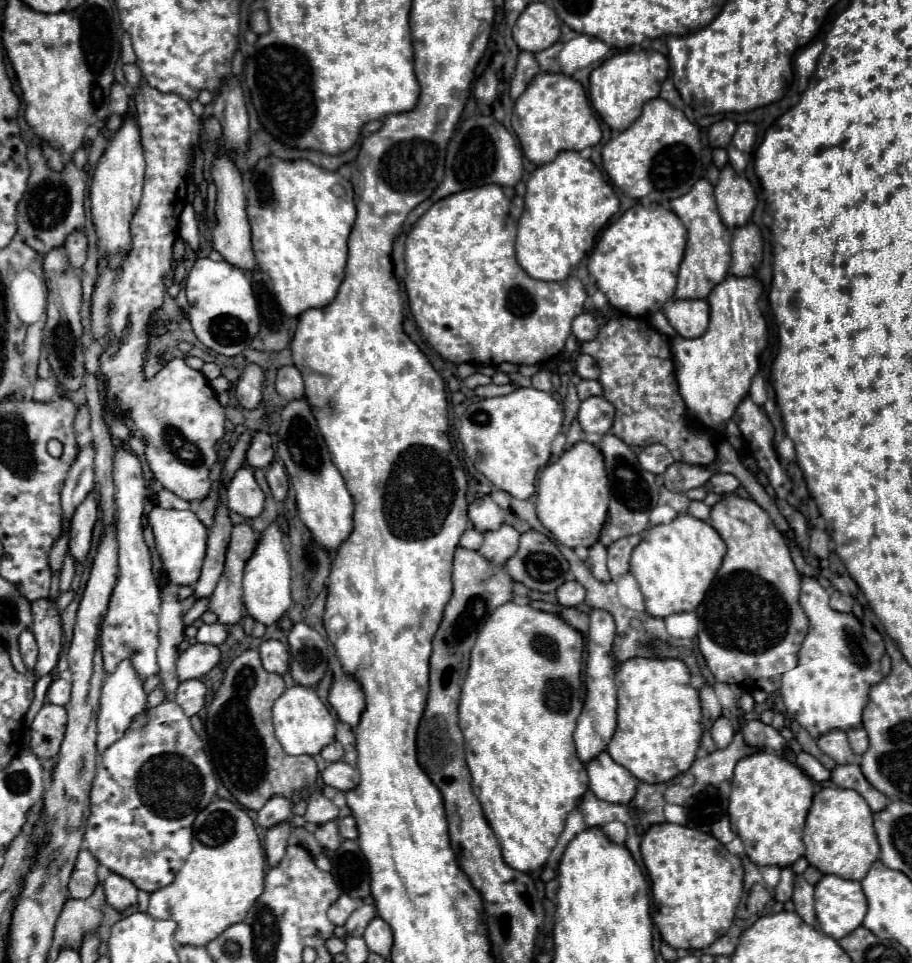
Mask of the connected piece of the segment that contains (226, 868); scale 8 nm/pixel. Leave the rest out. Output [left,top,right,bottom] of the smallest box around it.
[149,798,265,946]

